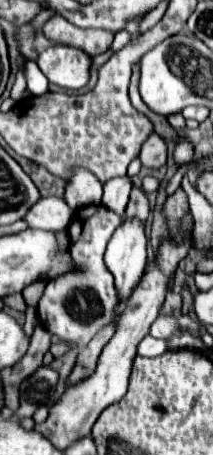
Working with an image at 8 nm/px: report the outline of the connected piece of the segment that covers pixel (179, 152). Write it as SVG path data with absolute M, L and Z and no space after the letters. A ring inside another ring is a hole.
M185 141L184 143L181 143L177 145L175 148L173 157L176 163L181 164L181 163L188 163L192 156L194 154L194 148L190 143Z

